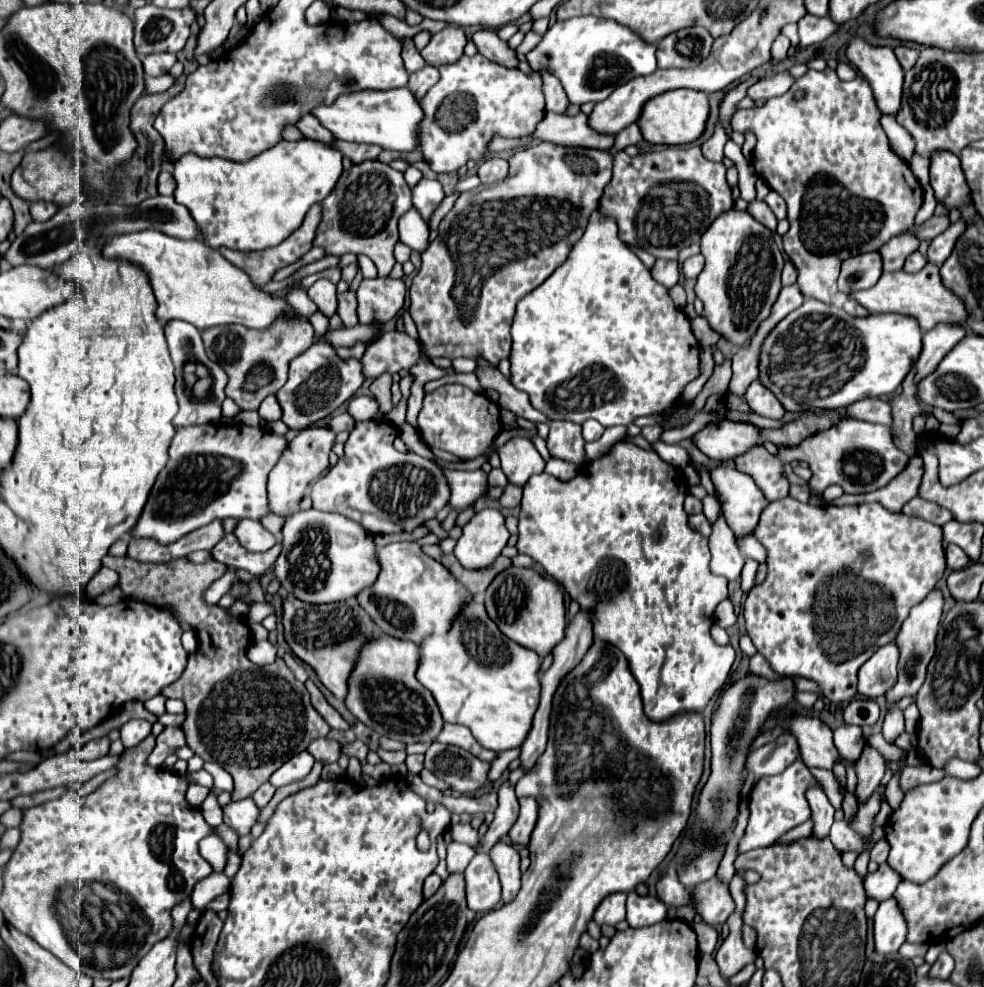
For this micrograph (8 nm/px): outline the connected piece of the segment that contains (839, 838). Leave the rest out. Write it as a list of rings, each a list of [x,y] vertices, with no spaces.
[[[845,819],[833,823],[829,837],[831,837],[831,841],[835,843],[835,847],[837,847],[841,853],[845,853],[845,851],[857,851],[857,853],[861,853],[861,851],[865,849],[863,839],[861,839],[855,831],[849,829],[849,825],[847,825]]]

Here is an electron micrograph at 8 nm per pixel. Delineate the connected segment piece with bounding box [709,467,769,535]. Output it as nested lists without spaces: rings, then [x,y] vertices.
[[[715,467],[709,471],[715,489],[719,491],[719,503],[727,525],[735,535],[753,533],[759,521],[759,511],[767,507],[767,499],[755,485],[755,481],[735,467]]]

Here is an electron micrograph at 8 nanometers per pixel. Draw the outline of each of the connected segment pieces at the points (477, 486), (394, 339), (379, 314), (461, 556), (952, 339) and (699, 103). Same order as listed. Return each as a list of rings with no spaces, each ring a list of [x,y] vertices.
[[[443,469],[443,475],[445,475],[449,491],[451,491],[449,501],[447,501],[451,511],[467,509],[477,499],[487,495],[489,483],[487,483],[487,473],[483,469],[475,469],[475,471]]]
[[[385,331],[371,343],[361,359],[363,377],[375,379],[381,373],[397,373],[419,361],[419,345],[407,333]]]
[[[385,277],[385,279],[363,279],[359,289],[357,289],[357,301],[359,301],[359,307],[357,307],[357,315],[359,315],[359,323],[369,323],[371,319],[379,319],[383,323],[391,321],[403,307],[405,303],[405,283],[403,279],[391,279],[391,277]]]
[[[485,507],[463,527],[463,535],[455,547],[455,557],[467,569],[483,569],[495,561],[507,545],[507,539],[509,531],[501,511]]]
[[[935,327],[935,331],[927,331],[923,335],[923,355],[919,355],[915,363],[915,383],[933,373],[943,357],[965,337],[963,327]]]
[[[671,89],[671,91],[665,91],[663,95],[651,97],[645,103],[637,119],[637,125],[641,129],[643,139],[649,143],[685,145],[695,141],[703,133],[707,115],[709,115],[709,101],[705,93],[693,91],[693,89]]]

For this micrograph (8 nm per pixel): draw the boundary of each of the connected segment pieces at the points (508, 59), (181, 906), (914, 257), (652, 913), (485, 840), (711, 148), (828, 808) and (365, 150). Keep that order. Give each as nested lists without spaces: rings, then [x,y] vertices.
[[[479,29],[475,35],[473,35],[473,43],[477,45],[479,53],[489,57],[491,61],[497,61],[497,63],[503,63],[507,67],[515,67],[517,65],[517,55],[513,49],[507,47],[505,41],[501,41],[497,37],[495,31],[491,29]]]
[[[185,897],[181,903],[177,903],[171,911],[171,917],[173,917],[173,927],[177,929],[183,929],[185,921],[187,921],[187,915],[193,911],[193,903],[191,903],[191,897]]]
[[[915,251],[915,253],[911,253],[909,257],[907,257],[907,261],[905,261],[905,267],[903,267],[903,271],[909,271],[909,273],[915,273],[915,271],[919,271],[919,269],[923,269],[925,267],[925,263],[927,263],[927,259],[919,253],[919,251]]]
[[[635,891],[627,893],[627,923],[629,927],[647,927],[663,921],[667,907],[653,895],[641,897]]]
[[[503,783],[501,789],[499,789],[499,807],[497,807],[497,811],[495,811],[495,819],[493,819],[493,823],[489,825],[487,833],[479,839],[479,843],[477,843],[473,849],[475,849],[477,853],[489,853],[491,847],[509,833],[509,829],[511,829],[511,825],[515,823],[517,815],[519,815],[517,795],[515,795],[515,791],[509,787],[509,783]]]
[[[719,121],[719,123],[715,125],[715,131],[713,131],[713,135],[709,137],[709,141],[705,141],[705,143],[701,145],[703,155],[705,155],[707,159],[711,159],[711,161],[721,161],[721,159],[723,159],[723,147],[725,147],[727,141],[729,141],[729,135],[725,133],[723,123]]]
[[[811,785],[805,793],[807,801],[809,801],[809,807],[811,807],[811,817],[815,821],[815,827],[813,827],[813,835],[817,837],[823,837],[829,833],[829,827],[833,823],[833,805],[829,803],[827,795],[825,795],[825,789],[823,785]]]
[[[335,141],[333,147],[339,149],[339,151],[343,153],[343,157],[347,157],[349,161],[353,161],[355,165],[359,165],[359,163],[363,163],[363,161],[375,161],[377,155],[381,153],[381,147],[347,143],[347,141]]]

